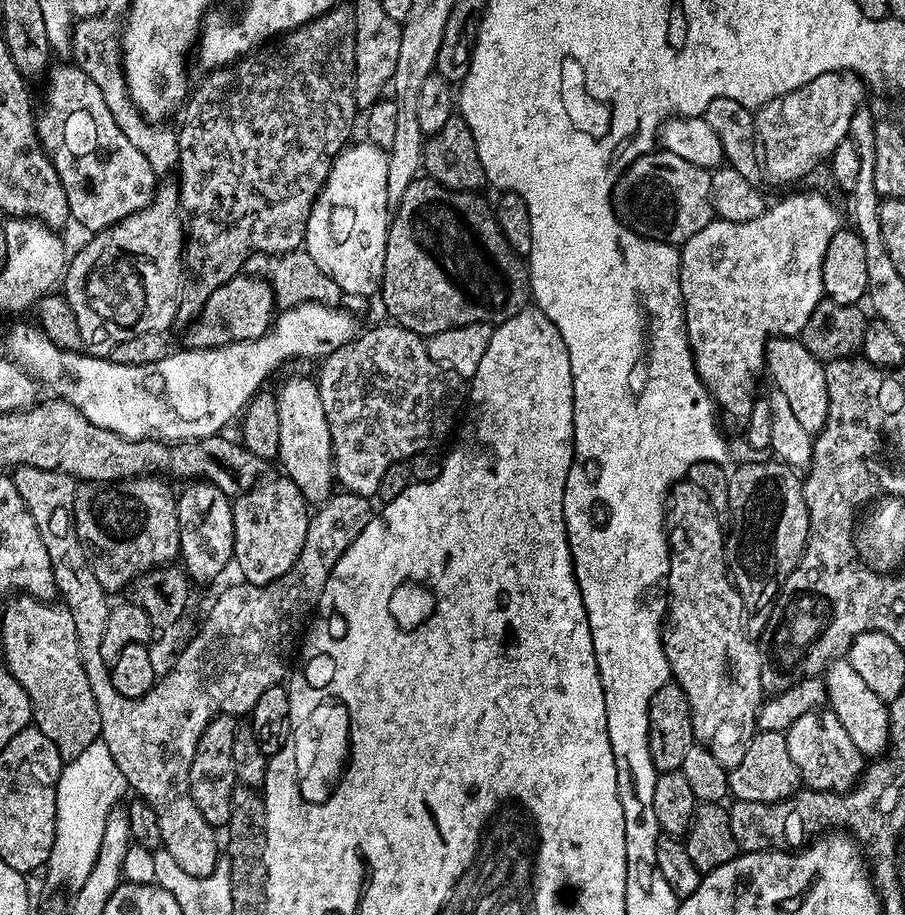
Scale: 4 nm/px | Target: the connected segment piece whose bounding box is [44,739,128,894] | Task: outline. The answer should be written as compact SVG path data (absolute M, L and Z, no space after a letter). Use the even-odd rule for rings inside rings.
M101 739L95 740L77 758L63 765L55 794L54 846L44 867L46 882L52 890L68 890L74 894L82 888L97 862L106 818L121 803L120 798L127 790L125 776L111 757L110 748Z

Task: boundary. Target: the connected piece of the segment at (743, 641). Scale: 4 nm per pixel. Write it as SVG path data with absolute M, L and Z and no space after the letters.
M686 478L679 480L668 491L666 508L669 550L666 585L672 597L668 600L668 620L666 616L666 631L662 639L668 670L671 679L684 691L690 702L693 737L709 748L724 768L731 770L738 766L738 762L742 762L748 743L758 731L756 715L766 696L762 686L760 650L746 627L744 603L736 585L732 583L732 577L728 575L728 564L724 560L725 529L704 497L703 490Z

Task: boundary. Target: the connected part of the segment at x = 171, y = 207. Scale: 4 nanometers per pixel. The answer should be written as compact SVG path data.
M161 183L157 187L152 201L142 210L138 210L134 214L130 214L126 218L122 218L117 224L111 224L108 228L103 228L101 232L89 235L88 241L81 246L76 252L76 257L69 259L66 264L66 271L62 277L62 294L70 302L70 310L74 310L74 314L78 318L78 330L82 334L82 342L84 343L83 351L90 356L107 357L113 350L114 346L118 346L122 342L130 342L130 338L134 338L138 334L146 334L147 332L167 333L171 324L177 323L176 308L180 305L180 289L182 287L182 261L184 258L184 250L186 247L186 224L183 219L176 217L178 213L178 188L175 183Z

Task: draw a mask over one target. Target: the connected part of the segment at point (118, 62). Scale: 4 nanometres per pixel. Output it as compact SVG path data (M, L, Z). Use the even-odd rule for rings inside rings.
M112 2L105 3L96 16L86 16L75 21L72 29L72 46L70 49L71 59L77 68L83 70L90 82L98 86L98 91L102 93L102 98L106 101L106 106L110 110L110 115L114 122L118 122L118 130L142 150L146 162L157 174L164 174L177 167L180 151L176 141L177 133L172 132L168 126L161 126L151 120L145 120L144 115L137 110L134 102L128 93L126 78L124 77L124 61L122 59L122 49L120 47L120 37L122 35L122 8Z

